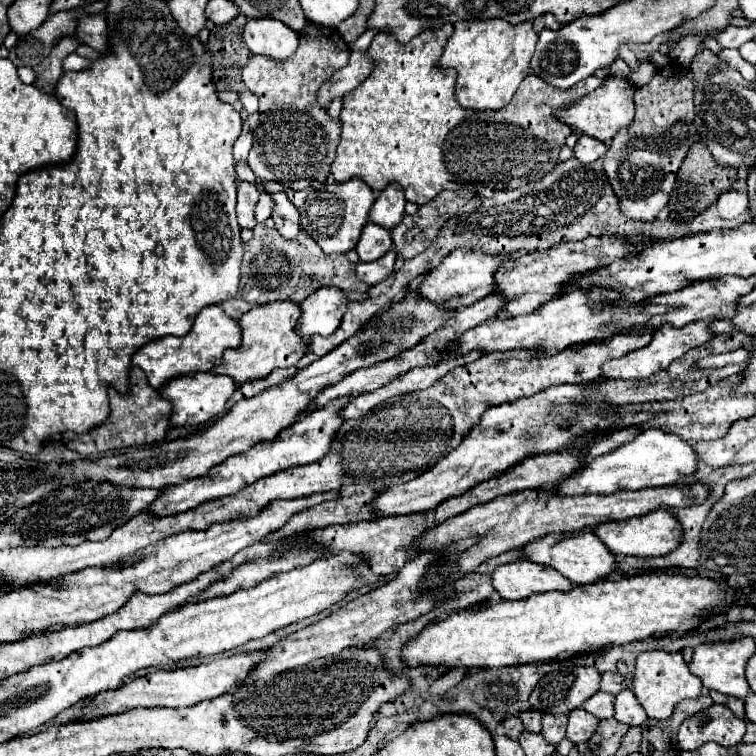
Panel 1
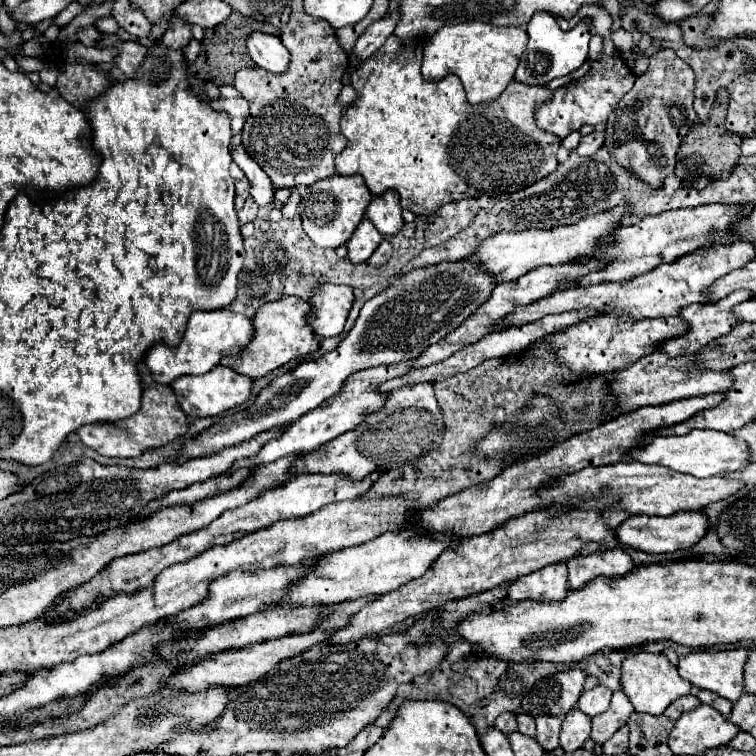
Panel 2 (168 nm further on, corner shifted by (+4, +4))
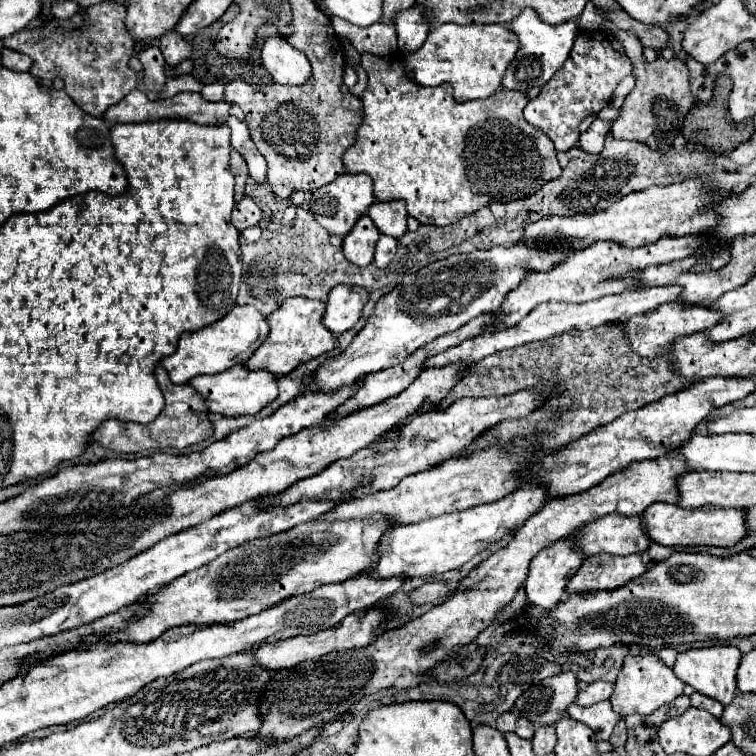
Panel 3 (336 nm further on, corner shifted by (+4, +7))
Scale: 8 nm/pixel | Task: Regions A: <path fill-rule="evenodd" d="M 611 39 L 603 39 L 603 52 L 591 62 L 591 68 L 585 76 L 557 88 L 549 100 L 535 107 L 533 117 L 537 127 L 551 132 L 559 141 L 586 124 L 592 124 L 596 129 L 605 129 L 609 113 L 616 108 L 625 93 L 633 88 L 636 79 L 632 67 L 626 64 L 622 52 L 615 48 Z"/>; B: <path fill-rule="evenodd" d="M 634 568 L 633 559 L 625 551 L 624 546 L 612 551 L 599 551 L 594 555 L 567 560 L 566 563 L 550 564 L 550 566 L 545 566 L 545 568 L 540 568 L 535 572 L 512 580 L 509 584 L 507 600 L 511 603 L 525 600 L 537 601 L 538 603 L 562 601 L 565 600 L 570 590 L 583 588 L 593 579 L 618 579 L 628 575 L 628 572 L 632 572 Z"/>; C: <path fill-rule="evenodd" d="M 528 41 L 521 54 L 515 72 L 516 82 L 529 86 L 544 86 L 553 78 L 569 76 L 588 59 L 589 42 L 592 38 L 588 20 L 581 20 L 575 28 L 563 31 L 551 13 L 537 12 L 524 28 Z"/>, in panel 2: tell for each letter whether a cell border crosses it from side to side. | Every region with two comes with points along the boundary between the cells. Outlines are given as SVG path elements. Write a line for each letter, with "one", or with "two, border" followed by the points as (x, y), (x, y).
A: one
B: two, border (566, 563), (567, 586), (570, 589)
C: one

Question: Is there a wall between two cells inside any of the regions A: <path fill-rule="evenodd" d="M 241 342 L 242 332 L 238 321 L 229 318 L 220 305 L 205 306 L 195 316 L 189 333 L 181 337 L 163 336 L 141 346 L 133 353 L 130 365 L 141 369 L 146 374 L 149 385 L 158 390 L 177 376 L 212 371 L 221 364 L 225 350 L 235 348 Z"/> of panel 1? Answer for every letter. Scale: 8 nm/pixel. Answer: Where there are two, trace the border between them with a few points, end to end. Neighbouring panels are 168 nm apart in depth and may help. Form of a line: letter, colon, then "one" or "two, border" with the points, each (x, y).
A: one

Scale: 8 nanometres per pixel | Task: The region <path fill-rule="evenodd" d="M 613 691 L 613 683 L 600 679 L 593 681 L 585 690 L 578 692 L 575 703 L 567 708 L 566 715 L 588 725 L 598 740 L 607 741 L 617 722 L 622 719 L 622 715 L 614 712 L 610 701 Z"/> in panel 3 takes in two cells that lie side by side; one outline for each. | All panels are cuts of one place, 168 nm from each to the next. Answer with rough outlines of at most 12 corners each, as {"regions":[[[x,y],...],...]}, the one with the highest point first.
{"regions":[[[598,679],[578,692],[575,703],[589,707],[610,699],[613,683]],[[610,699],[589,707],[572,703],[566,715],[588,725],[601,741],[610,739],[622,715]]]}

